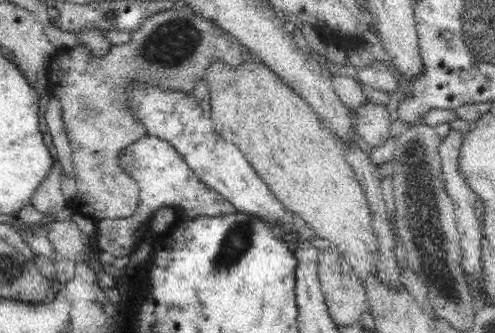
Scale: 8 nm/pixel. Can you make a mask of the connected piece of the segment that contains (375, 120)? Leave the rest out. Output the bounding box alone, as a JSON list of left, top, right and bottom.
[356,102,391,149]

